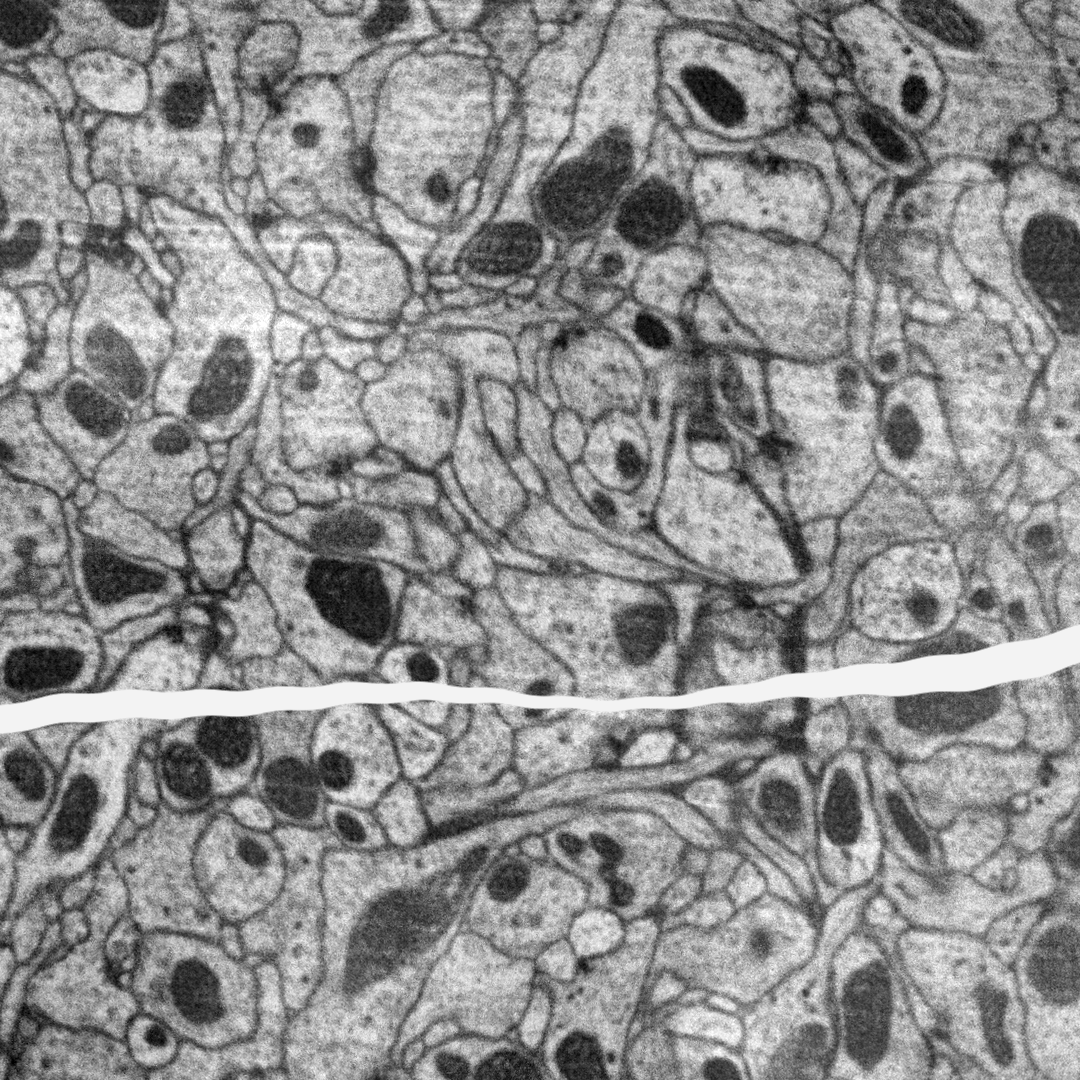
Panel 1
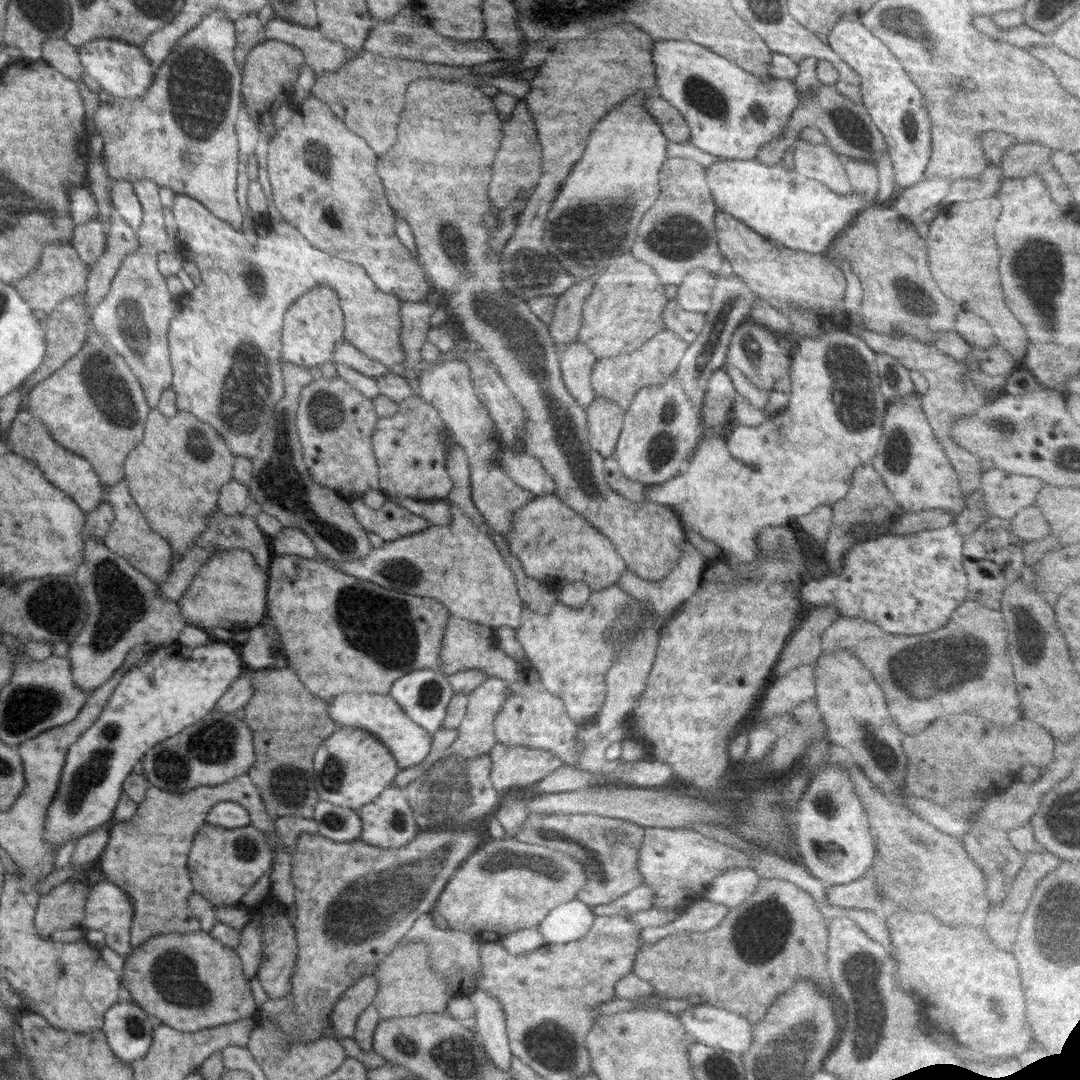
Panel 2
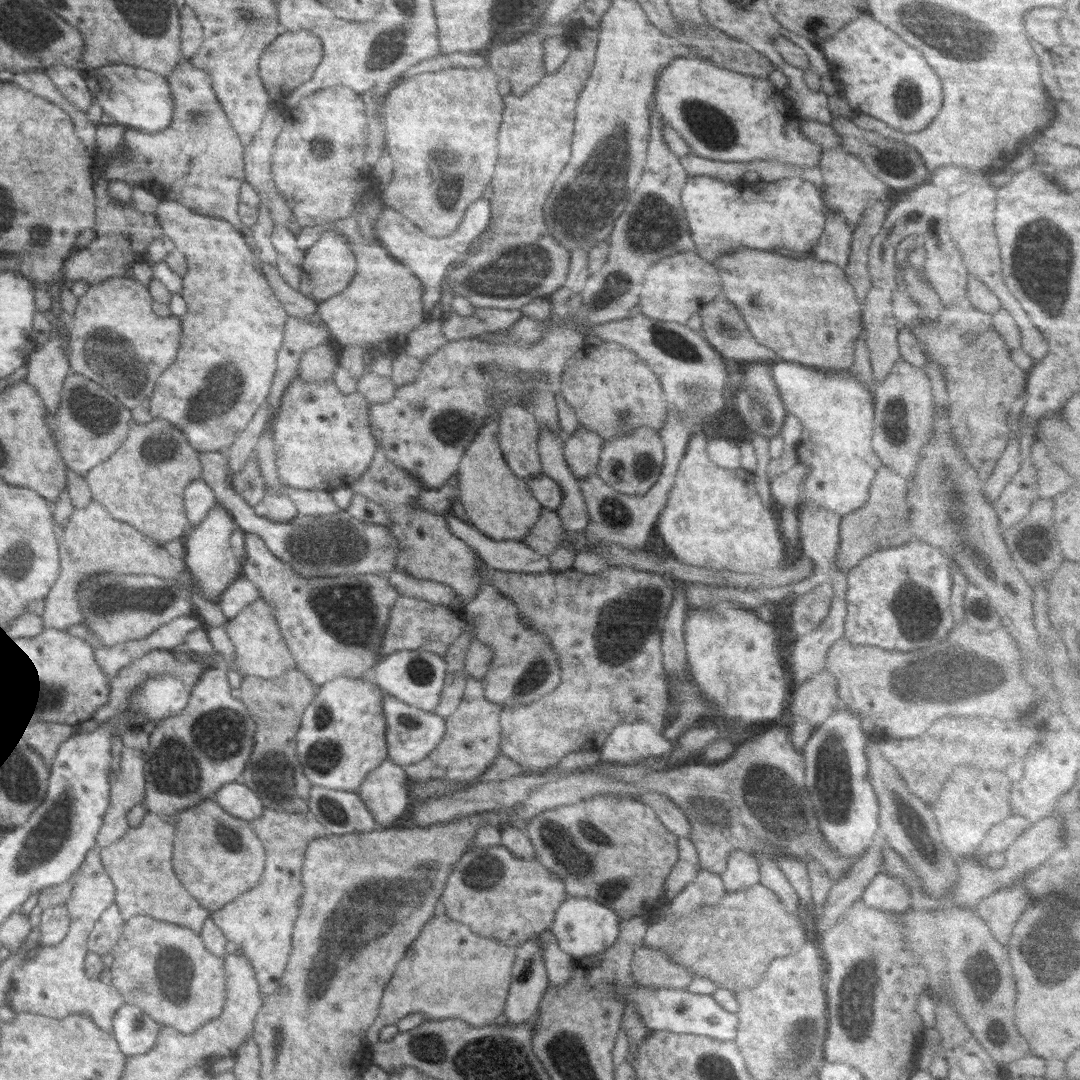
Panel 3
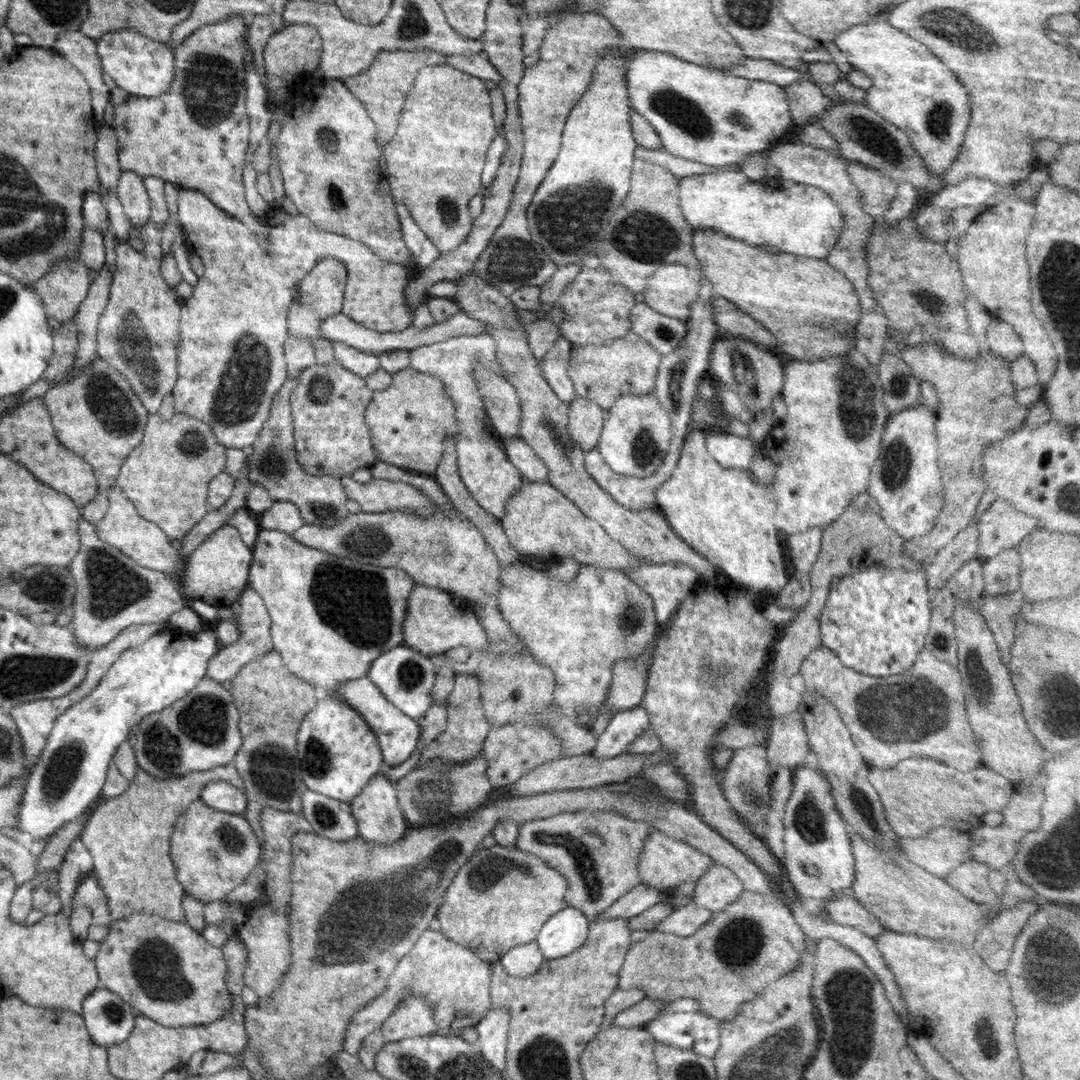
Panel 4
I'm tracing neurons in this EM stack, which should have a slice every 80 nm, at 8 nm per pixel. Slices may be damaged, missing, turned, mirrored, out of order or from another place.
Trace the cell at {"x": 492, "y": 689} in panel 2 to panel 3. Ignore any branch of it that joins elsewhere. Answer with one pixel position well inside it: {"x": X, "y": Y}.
{"x": 472, "y": 735}

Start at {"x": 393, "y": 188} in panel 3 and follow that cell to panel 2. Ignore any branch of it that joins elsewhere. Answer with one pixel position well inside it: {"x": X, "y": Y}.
{"x": 435, "y": 183}

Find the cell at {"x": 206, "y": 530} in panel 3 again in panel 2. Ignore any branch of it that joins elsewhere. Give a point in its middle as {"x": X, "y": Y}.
{"x": 229, "y": 594}

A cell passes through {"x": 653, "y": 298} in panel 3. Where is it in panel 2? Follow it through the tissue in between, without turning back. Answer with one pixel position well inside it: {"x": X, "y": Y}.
{"x": 694, "y": 293}

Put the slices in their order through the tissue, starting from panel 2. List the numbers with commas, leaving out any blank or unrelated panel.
2, 4, 1, 3

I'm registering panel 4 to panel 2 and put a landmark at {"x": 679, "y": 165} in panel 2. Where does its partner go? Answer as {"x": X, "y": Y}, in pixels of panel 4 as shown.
{"x": 647, "y": 170}

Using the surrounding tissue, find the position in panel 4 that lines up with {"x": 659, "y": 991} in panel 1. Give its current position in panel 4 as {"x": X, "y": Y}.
{"x": 627, "y": 994}

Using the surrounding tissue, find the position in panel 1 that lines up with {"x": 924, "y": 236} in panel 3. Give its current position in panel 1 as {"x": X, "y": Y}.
{"x": 930, "y": 232}

